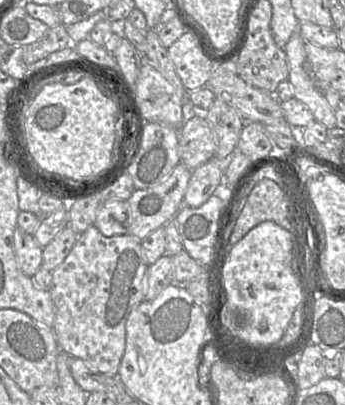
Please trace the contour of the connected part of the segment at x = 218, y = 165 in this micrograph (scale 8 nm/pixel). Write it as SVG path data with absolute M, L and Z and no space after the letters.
M214 156L191 172L183 205L197 208L203 205L214 192L220 191L221 177L230 164L230 158Z

